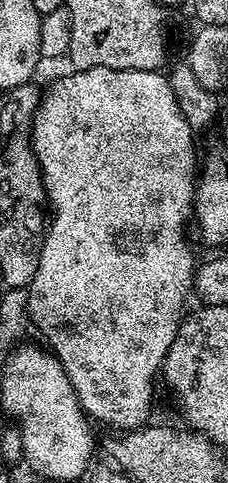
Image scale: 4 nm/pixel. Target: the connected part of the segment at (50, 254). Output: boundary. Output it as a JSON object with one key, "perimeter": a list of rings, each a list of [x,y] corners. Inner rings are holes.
{"perimeter":[[[94,67],[93,69],[85,69],[84,71],[72,70],[71,75],[63,75],[55,84],[52,85],[48,91],[42,92],[39,107],[35,110],[35,119],[31,123],[31,152],[37,157],[39,162],[39,171],[43,175],[43,184],[47,190],[47,202],[50,210],[55,210],[55,216],[52,214],[49,219],[49,226],[46,228],[43,237],[43,248],[41,249],[41,257],[37,265],[37,273],[33,277],[31,286],[26,288],[28,295],[28,313],[31,315],[31,322],[34,330],[39,330],[47,340],[46,346],[57,356],[61,361],[61,365],[65,369],[65,373],[69,377],[69,381],[73,385],[73,389],[79,398],[79,404],[82,405],[84,411],[96,424],[104,423],[107,427],[112,427],[112,432],[122,433],[124,431],[135,431],[138,427],[144,426],[148,422],[147,419],[151,415],[151,394],[154,393],[155,379],[157,383],[157,376],[160,374],[163,366],[163,358],[169,353],[169,349],[173,345],[173,337],[177,337],[177,329],[180,323],[185,318],[185,310],[183,311],[183,302],[186,301],[187,295],[189,299],[189,292],[193,287],[193,276],[197,266],[197,258],[191,252],[191,247],[187,244],[187,219],[192,218],[193,204],[195,202],[195,188],[197,186],[197,170],[195,171],[195,143],[193,132],[186,123],[185,117],[182,115],[181,109],[178,107],[177,97],[174,96],[170,81],[166,74],[159,71],[122,71],[121,69],[105,69],[104,67]]]}

